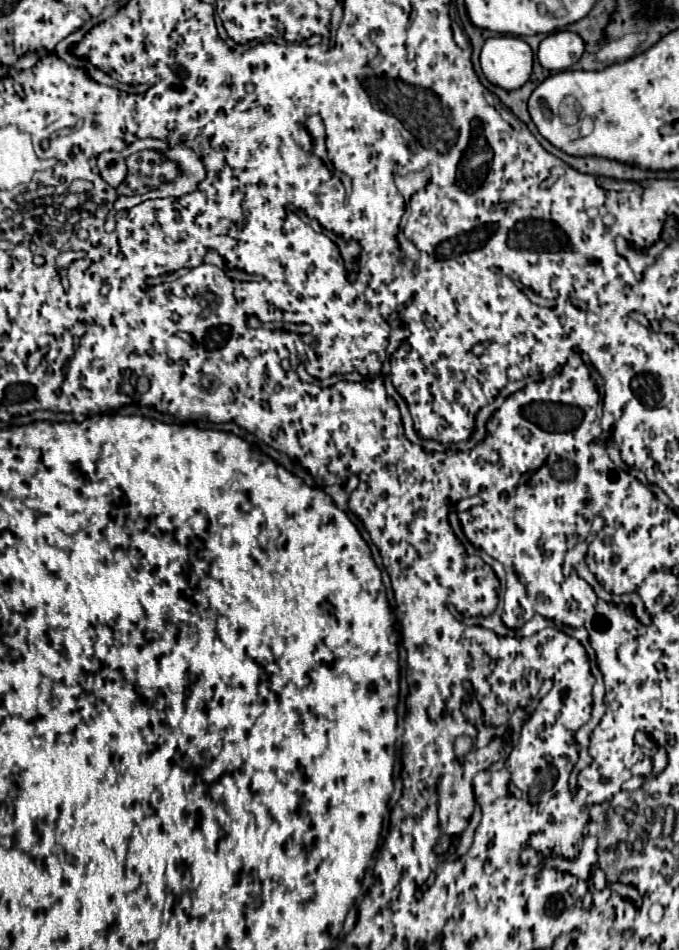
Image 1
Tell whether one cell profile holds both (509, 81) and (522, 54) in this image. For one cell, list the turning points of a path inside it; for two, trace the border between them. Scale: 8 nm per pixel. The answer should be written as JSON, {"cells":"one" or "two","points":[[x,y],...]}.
{"cells":"one","points":[[518,68]]}

